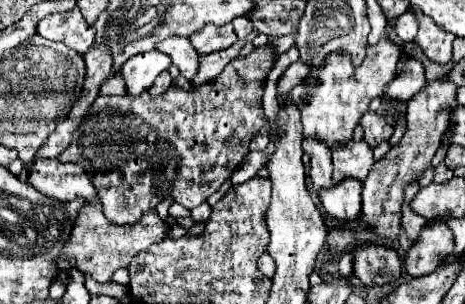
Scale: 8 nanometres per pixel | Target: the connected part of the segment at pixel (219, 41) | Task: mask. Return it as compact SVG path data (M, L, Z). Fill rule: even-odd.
M207 26L207 30L199 30L199 34L193 34L189 40L195 50L205 56L233 46L237 42L237 34L233 26Z

